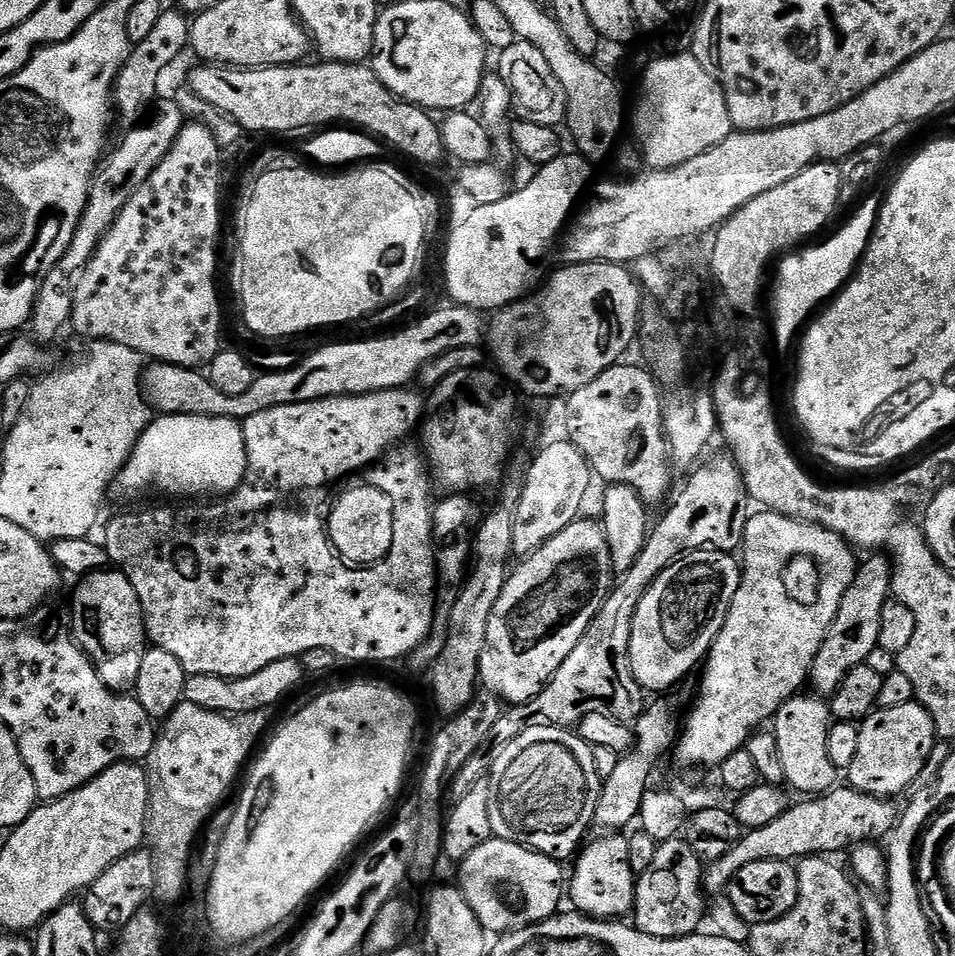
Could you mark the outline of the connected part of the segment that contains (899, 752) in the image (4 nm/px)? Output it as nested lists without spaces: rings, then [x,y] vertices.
[[[915,702],[906,706],[877,707],[876,711],[864,717],[859,729],[858,755],[846,769],[847,783],[851,787],[857,788],[859,792],[865,792],[871,796],[896,798],[899,797],[899,792],[907,793],[910,782],[914,782],[914,778],[918,778],[918,770],[922,770],[922,766],[926,766],[926,758],[930,758],[930,750],[938,743],[936,727],[930,714],[921,704]]]

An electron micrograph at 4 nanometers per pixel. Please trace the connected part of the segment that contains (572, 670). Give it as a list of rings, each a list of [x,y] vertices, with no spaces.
[[[723,455],[714,457],[702,468],[697,467],[691,473],[693,476],[685,482],[684,489],[677,494],[676,501],[665,510],[664,517],[651,525],[646,546],[642,546],[642,554],[638,554],[634,566],[630,566],[630,570],[626,570],[613,583],[606,602],[602,602],[586,634],[582,634],[578,646],[570,650],[570,658],[558,666],[551,682],[530,702],[514,704],[501,711],[498,723],[490,729],[486,742],[478,746],[476,755],[456,775],[450,788],[453,797],[459,798],[479,780],[485,779],[496,765],[502,750],[506,750],[506,746],[510,746],[518,734],[534,726],[572,730],[588,714],[606,714],[625,722],[634,722],[643,714],[646,693],[634,678],[628,657],[632,619],[638,610],[638,602],[642,602],[646,590],[650,590],[662,570],[669,568],[675,560],[681,560],[683,556],[690,556],[694,552],[732,554],[744,543],[744,527],[750,515],[748,487],[744,485],[736,461],[731,455]]]

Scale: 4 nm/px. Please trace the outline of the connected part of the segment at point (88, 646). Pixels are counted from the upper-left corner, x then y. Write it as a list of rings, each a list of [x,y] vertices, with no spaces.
[[[105,570],[92,572],[77,584],[80,585],[72,596],[72,620],[70,616],[70,627],[77,644],[90,657],[98,678],[102,678],[111,692],[124,694],[135,689],[138,670],[142,667],[142,658],[150,647],[150,641],[144,625],[142,602],[138,602],[138,594],[134,586],[130,586],[130,578],[126,578],[126,574],[119,570]]]

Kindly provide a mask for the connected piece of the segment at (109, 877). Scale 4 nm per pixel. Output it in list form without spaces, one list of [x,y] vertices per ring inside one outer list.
[[[137,850],[114,862],[93,882],[90,891],[83,897],[85,900],[82,900],[82,907],[92,927],[101,933],[108,932],[111,928],[120,930],[149,903],[148,899],[153,899],[155,891],[156,859],[152,857],[151,851]]]

